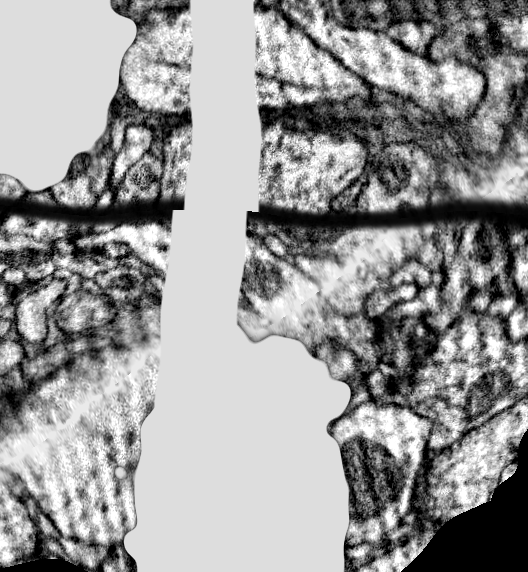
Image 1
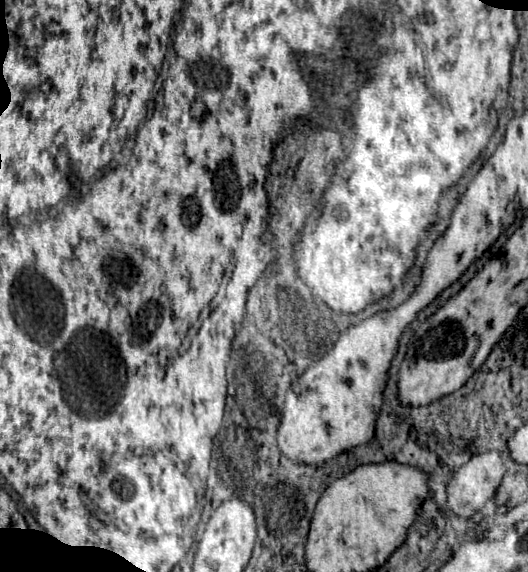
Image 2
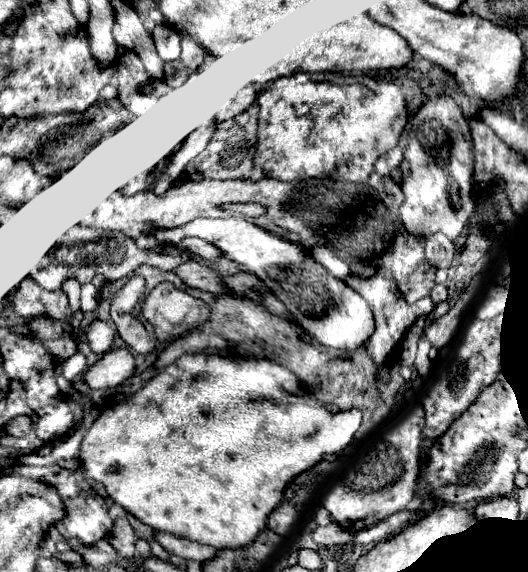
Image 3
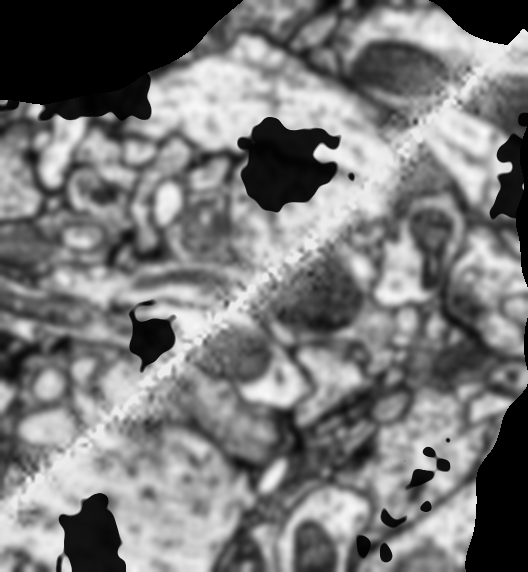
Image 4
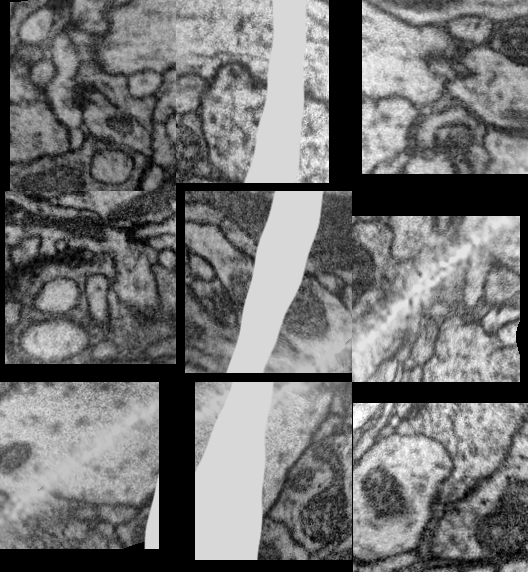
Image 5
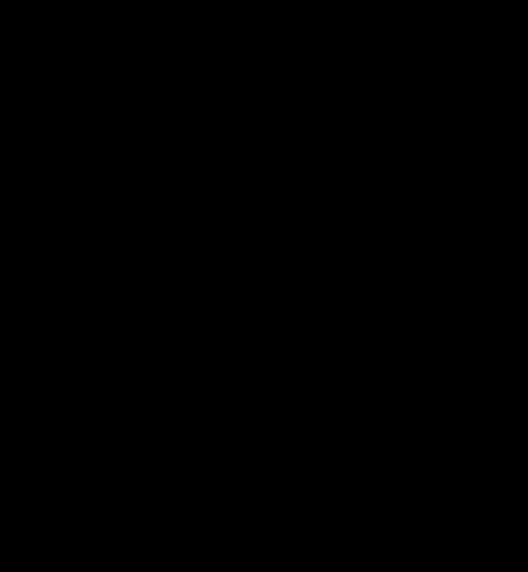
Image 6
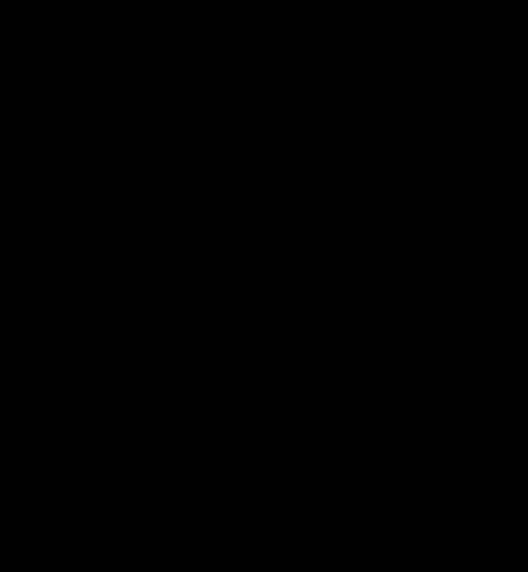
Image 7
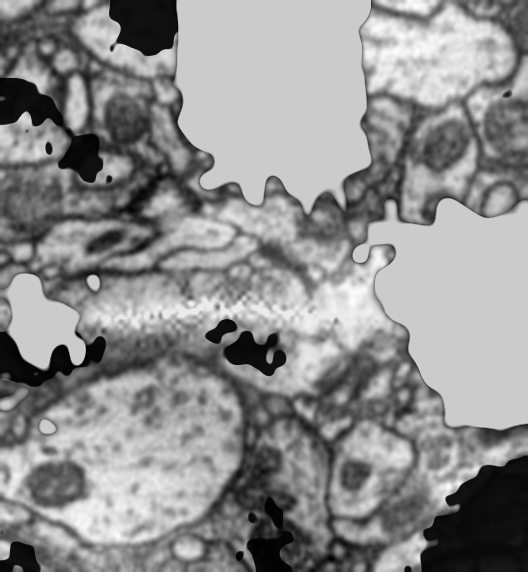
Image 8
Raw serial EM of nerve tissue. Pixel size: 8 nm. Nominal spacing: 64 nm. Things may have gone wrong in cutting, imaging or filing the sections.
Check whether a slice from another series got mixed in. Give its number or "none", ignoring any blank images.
2

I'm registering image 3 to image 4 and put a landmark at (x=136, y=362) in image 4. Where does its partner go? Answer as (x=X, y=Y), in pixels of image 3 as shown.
(x=171, y=280)

